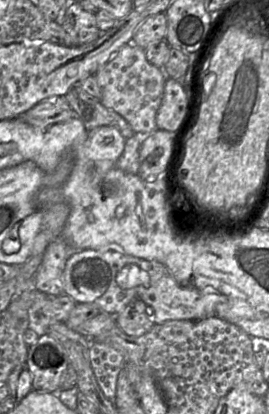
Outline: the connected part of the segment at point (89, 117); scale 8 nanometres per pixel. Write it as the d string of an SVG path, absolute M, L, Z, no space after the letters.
M79 85L72 87L65 95L67 102L80 118L87 131L98 127L114 127L125 139L135 135L128 122L115 111L106 108L99 99L88 95Z

